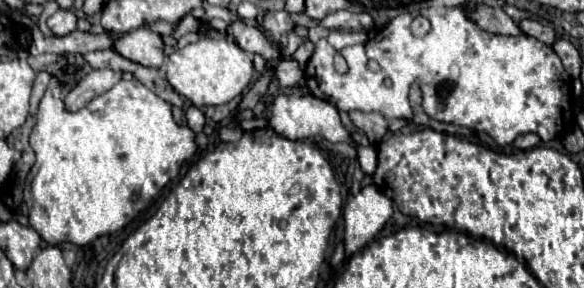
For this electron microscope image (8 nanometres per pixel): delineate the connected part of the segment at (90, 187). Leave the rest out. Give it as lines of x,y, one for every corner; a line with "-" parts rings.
53,76
37,112
37,124
29,136
35,150
35,176
25,186
23,200
29,204
29,224
45,242
57,246
71,242
89,246
93,240
123,230
151,200
179,176
181,166
197,152
195,132
175,122
171,104
145,88
139,80
121,80
109,92
95,96
85,108
67,112
63,102
65,84

